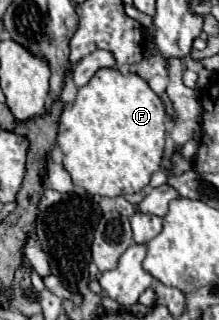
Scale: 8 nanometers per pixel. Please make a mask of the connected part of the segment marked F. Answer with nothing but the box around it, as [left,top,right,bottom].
[58,69,164,197]

